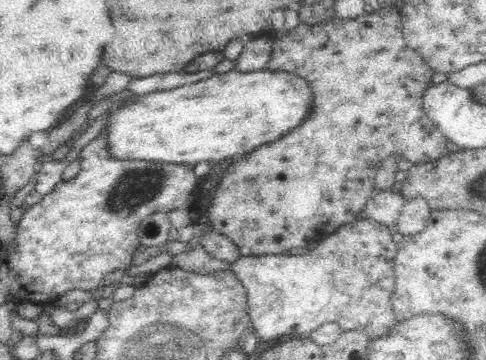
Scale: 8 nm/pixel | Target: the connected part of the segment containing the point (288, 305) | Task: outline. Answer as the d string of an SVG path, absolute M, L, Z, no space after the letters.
M372 219L356 220L352 223L341 225L335 232L330 233L318 240L315 244L308 247L308 251L303 255L248 255L240 256L235 262L231 263L231 272L243 283L247 295L247 312L250 318L252 331L258 341L276 340L281 335L289 337L306 337L311 331L318 329L321 325L328 322L336 322L340 324L343 331L358 330L364 332L369 339L378 339L386 333L392 331L395 323L395 313L391 304L391 295L395 288L395 257L399 244L392 240L392 234L385 225L380 225Z

